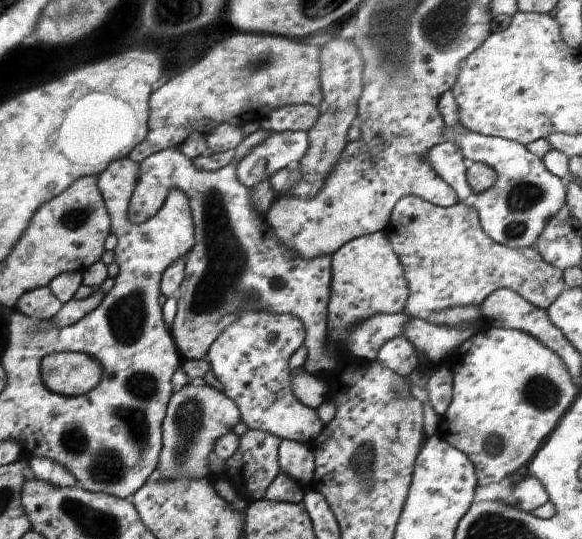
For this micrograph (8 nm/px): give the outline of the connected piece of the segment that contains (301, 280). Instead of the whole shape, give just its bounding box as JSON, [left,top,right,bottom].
[130,129,337,377]

